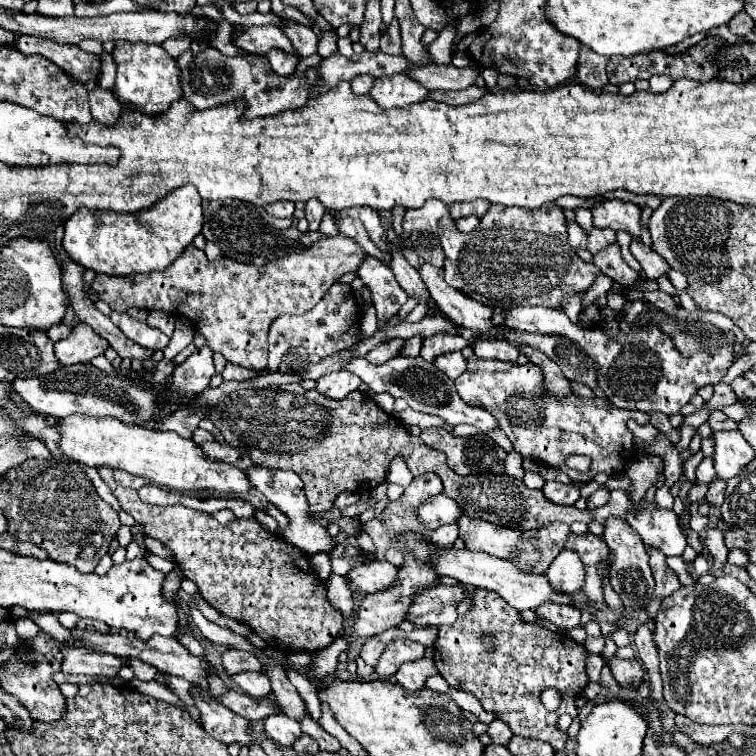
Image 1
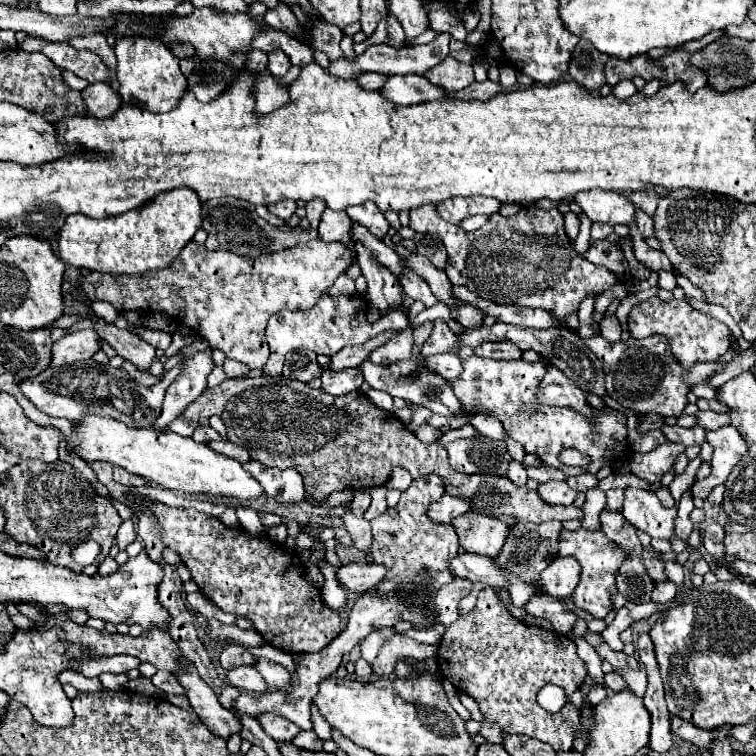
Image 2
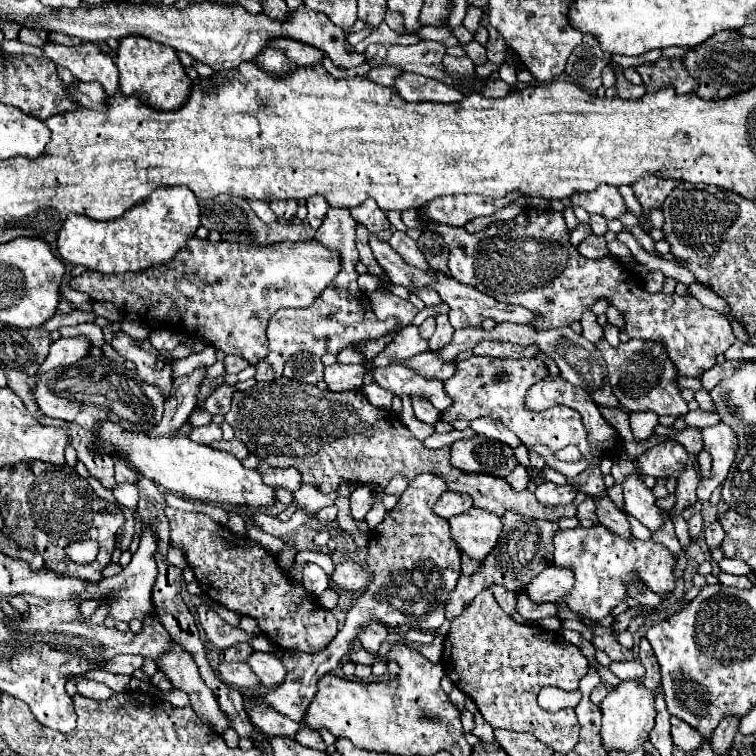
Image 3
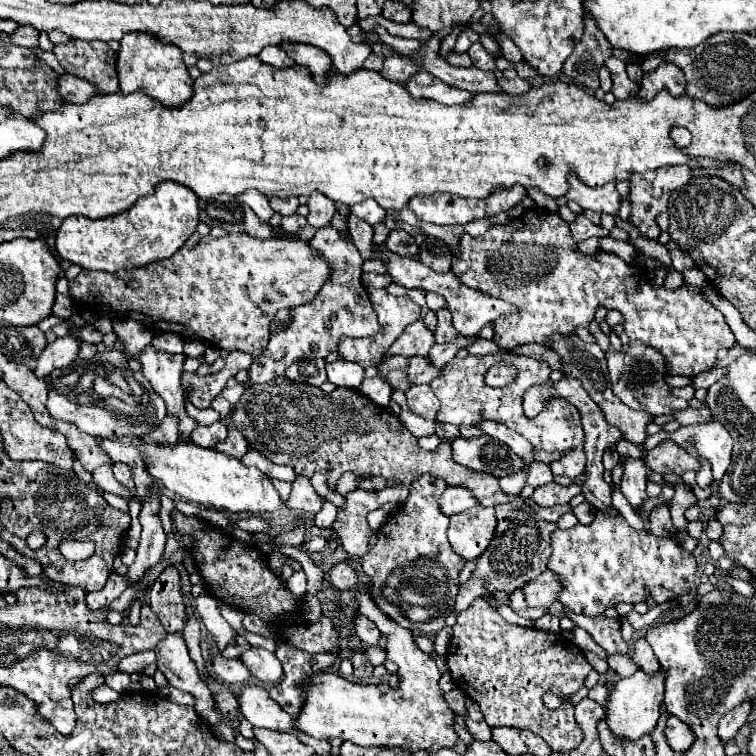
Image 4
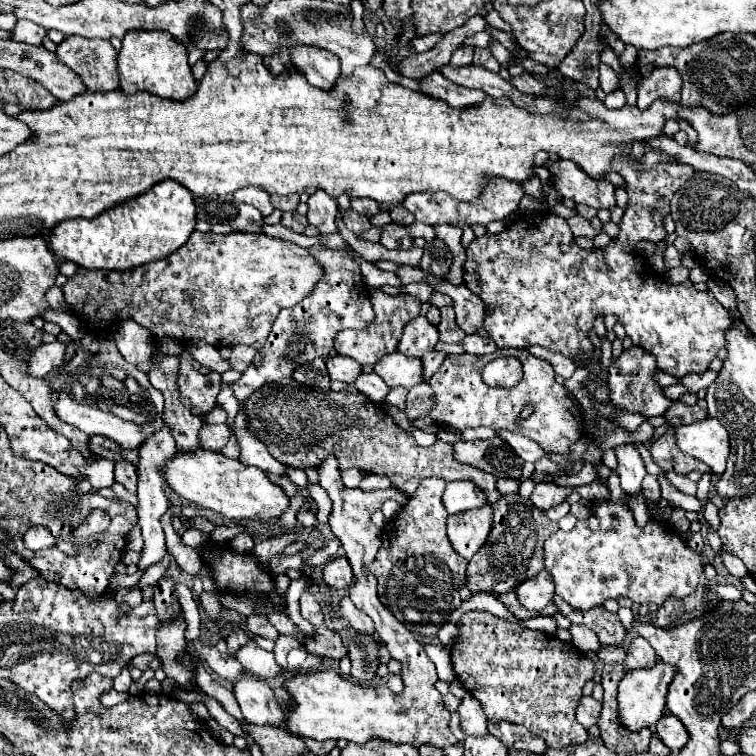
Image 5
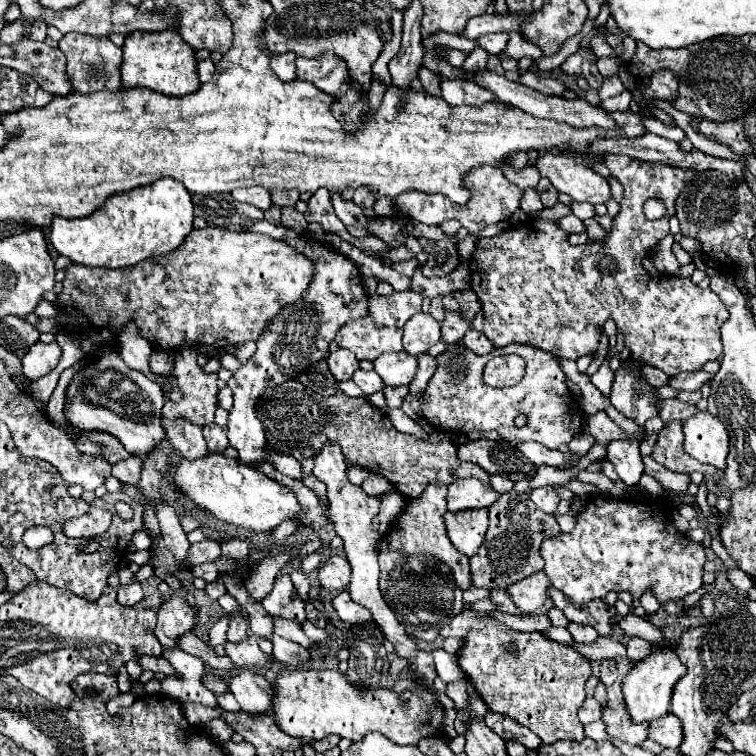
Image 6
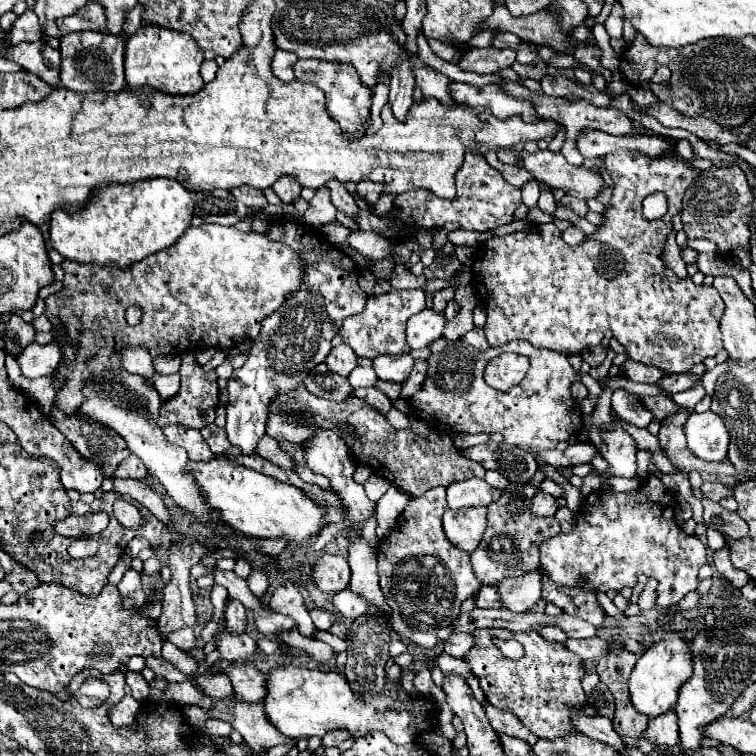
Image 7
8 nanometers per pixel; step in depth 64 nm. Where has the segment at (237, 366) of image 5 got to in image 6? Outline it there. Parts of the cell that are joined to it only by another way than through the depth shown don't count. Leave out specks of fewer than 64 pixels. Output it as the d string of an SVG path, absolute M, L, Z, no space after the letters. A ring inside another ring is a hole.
M246 342L246 344L240 344L240 346L234 348L234 356L238 358L240 364L246 364L254 356L254 352L256 352L256 344L254 342Z

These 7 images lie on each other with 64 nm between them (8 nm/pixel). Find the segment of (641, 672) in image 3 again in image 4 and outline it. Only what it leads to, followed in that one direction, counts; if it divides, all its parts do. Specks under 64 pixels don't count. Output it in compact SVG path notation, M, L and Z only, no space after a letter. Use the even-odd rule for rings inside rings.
M615 654L610 655L607 658L607 663L611 669L613 669L618 678L626 678L631 676L636 671L639 670L639 667L634 664L629 655Z

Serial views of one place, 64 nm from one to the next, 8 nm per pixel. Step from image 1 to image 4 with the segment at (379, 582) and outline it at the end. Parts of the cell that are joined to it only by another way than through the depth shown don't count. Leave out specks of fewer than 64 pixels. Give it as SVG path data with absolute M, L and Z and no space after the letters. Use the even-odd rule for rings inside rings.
M338 562L332 566L328 578L338 590L354 590L358 586L358 572L348 562Z

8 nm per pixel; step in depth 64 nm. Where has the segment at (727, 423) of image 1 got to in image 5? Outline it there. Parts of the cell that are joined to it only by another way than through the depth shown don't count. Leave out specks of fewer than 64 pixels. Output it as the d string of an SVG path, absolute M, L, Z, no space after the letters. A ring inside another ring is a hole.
M674 402L666 414L666 420L672 424L672 426L682 426L682 424L692 424L692 422L698 422L698 420L704 420L708 418L708 412L698 408L698 406L688 406L688 404L682 404L682 402Z

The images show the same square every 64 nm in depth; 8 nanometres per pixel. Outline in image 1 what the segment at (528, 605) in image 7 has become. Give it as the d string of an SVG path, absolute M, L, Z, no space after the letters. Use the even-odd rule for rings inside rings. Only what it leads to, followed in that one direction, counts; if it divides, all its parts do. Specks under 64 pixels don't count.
M562 550L562 554L558 554L558 558L548 568L546 576L552 582L552 586L556 586L556 590L564 590L566 594L574 594L584 584L586 568L576 552Z

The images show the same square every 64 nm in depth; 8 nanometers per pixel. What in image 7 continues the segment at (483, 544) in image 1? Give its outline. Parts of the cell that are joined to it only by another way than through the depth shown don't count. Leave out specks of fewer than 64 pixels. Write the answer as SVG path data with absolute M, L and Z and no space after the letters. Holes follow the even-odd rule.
M460 508L444 512L446 538L460 550L472 554L486 530L486 508Z

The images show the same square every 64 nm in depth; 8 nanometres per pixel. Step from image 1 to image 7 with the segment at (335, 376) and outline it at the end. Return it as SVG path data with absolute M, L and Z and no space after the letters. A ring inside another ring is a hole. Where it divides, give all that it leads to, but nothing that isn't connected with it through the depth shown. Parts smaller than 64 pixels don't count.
M340 344L340 346L332 348L332 352L330 352L328 358L326 358L326 364L328 364L328 368L330 368L334 374L340 374L340 376L348 378L350 372L358 366L356 360L358 360L358 358L356 358L356 354L352 352L352 348L346 346L346 344Z

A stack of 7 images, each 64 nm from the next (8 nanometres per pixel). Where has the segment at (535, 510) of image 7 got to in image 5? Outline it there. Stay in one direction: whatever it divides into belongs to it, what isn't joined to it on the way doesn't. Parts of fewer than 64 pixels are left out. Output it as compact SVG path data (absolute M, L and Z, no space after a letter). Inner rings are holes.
M542 482L542 484L536 484L530 500L540 510L548 510L548 508L564 502L572 492L574 492L574 488L562 488L562 486L556 486L552 482Z

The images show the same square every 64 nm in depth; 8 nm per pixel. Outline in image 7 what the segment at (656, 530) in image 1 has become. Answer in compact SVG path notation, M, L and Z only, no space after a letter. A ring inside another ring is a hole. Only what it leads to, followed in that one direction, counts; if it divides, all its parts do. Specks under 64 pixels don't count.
M618 420L612 422L608 430L588 428L588 436L594 446L600 448L600 454L608 460L610 470L606 474L622 476L622 478L634 478L636 476L636 442L626 430L620 426Z

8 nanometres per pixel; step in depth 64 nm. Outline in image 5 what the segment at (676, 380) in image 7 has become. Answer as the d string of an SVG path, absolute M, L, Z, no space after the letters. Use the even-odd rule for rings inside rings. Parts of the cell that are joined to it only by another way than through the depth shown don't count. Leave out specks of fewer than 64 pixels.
M706 370L704 374L688 374L684 378L680 378L680 384L684 384L690 392L698 392L700 388L708 388L714 380L716 380L716 372Z

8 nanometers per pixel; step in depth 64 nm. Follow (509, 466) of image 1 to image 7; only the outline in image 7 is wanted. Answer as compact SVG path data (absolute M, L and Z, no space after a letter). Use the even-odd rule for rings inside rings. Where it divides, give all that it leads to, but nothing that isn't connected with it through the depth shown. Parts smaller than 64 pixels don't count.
M488 470L484 480L486 480L488 484L492 484L494 488L500 488L500 490L506 490L506 488L508 488L508 480L506 480L504 476L500 476L498 472L494 472L494 470Z

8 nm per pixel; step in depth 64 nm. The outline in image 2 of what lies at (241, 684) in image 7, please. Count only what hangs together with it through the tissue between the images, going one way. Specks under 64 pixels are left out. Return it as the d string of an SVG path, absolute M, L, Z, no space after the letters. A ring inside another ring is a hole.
M260 714L258 722L262 724L264 732L276 742L290 742L300 732L300 728L294 722L288 722L286 718L276 716L276 714Z

